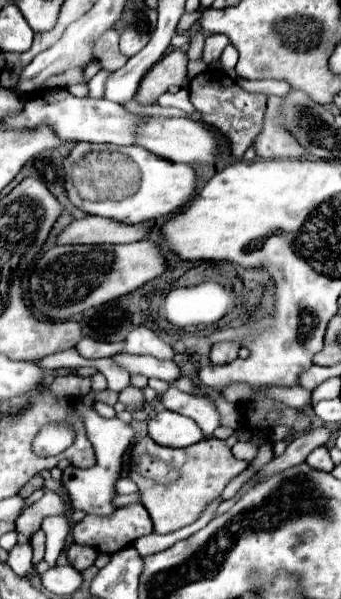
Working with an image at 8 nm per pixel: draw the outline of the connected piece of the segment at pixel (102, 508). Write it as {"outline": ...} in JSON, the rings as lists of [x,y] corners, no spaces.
{"outline":[[[95,373],[91,377],[92,387],[91,393],[83,395],[77,399],[75,403],[75,413],[79,413],[83,425],[85,425],[85,431],[87,431],[87,439],[91,441],[93,449],[95,449],[95,457],[97,457],[97,463],[95,467],[91,469],[77,469],[77,467],[67,467],[63,471],[63,487],[67,489],[67,493],[71,495],[71,503],[75,509],[81,509],[89,515],[111,515],[115,511],[111,499],[117,495],[115,493],[115,483],[121,475],[121,461],[123,461],[123,453],[125,449],[129,447],[135,431],[123,423],[121,419],[113,417],[113,419],[103,419],[99,417],[99,413],[95,413],[93,409],[93,394],[98,391],[103,391],[107,388],[107,381],[104,375],[101,373]]]}

